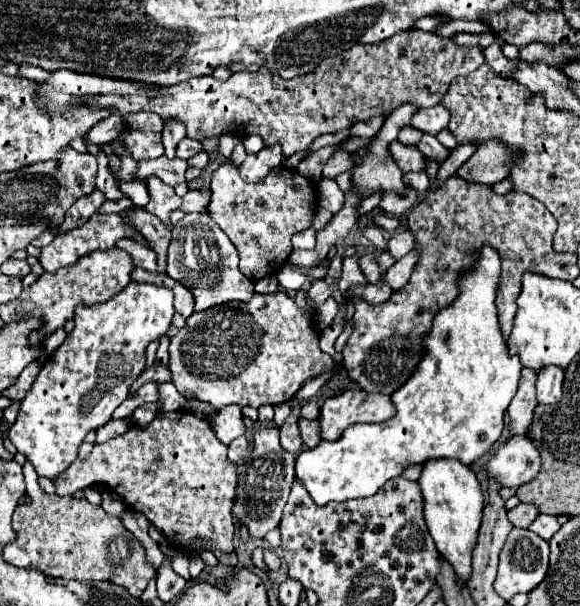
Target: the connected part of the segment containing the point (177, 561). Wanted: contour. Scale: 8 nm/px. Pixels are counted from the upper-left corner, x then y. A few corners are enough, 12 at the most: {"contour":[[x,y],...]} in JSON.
{"contour":[[175,554],[172,568],[185,580],[191,579],[188,558]]}

